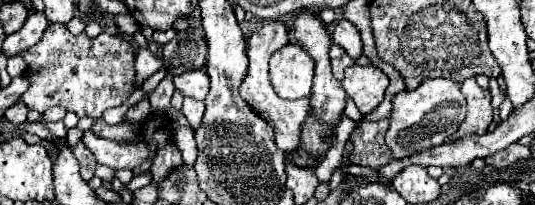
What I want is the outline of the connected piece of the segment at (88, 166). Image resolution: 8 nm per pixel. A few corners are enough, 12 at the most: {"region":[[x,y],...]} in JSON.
{"region":[[86,145],[72,147],[82,179],[94,175],[96,159]]}

